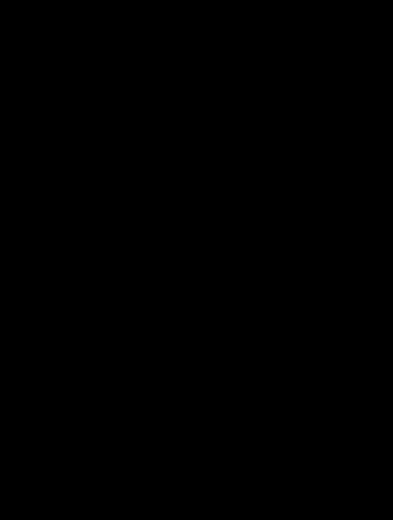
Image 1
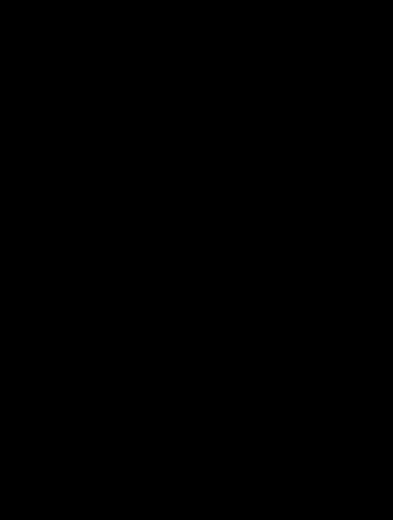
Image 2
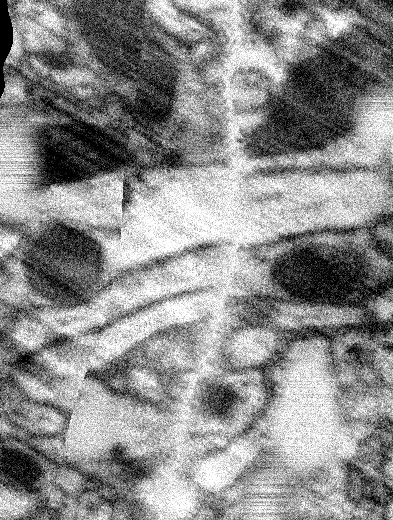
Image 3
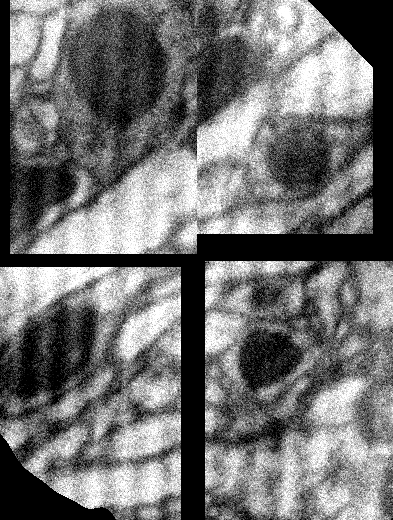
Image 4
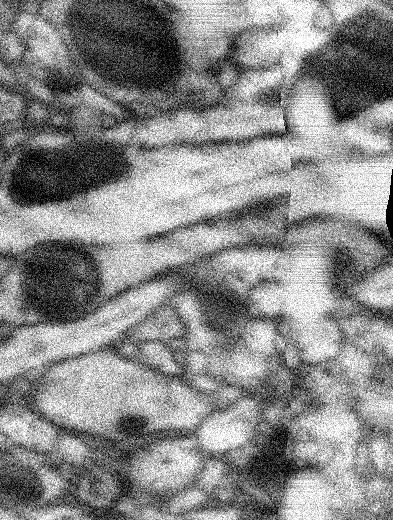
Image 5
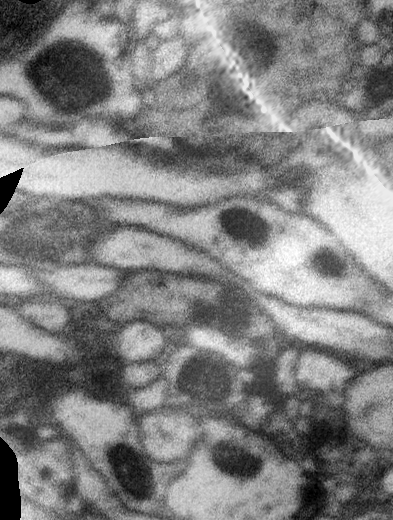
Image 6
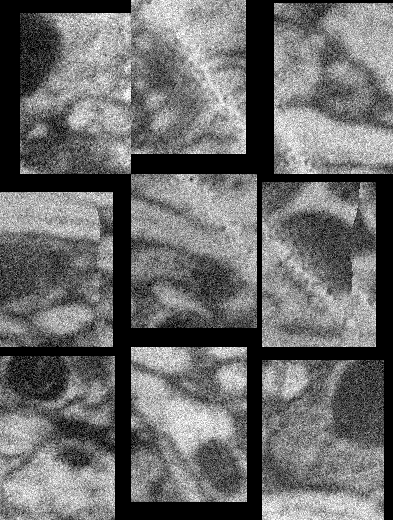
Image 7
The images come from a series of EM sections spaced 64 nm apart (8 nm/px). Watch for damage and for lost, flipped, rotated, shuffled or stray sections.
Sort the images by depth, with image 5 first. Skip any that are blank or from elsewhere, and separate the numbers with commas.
5, 3, 4, 7, 6

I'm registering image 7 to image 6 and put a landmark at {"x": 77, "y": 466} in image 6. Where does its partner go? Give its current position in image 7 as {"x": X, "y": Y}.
{"x": 173, "y": 465}

